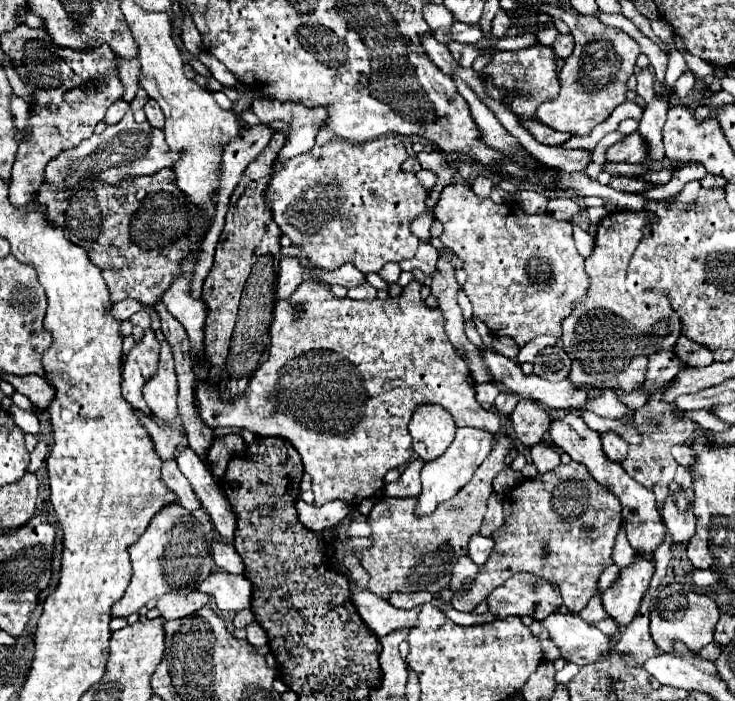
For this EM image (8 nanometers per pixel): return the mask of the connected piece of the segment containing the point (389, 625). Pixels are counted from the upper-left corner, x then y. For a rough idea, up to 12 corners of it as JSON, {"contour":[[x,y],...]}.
{"contour":[[339,560],[329,570],[349,578],[357,614],[377,636],[415,626],[419,606],[393,608],[369,588],[359,588]]}

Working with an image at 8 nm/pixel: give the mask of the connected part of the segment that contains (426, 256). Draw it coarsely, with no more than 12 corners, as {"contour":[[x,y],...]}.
{"contour":[[419,240],[415,256],[401,260],[401,270],[435,270],[437,250],[429,240]]}

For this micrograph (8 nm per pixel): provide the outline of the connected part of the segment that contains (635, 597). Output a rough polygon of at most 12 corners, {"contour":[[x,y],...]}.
{"contour":[[635,554],[603,592],[619,626],[635,618],[655,566]]}

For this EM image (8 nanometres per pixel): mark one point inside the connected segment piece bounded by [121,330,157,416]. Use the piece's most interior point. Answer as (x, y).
(142, 360)

